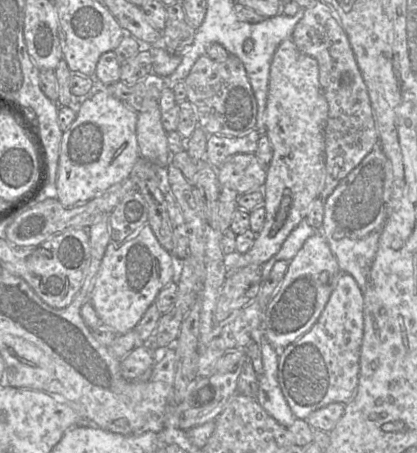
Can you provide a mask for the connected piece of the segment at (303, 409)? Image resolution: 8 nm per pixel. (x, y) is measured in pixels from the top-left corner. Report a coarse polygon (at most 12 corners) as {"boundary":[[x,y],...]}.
{"boundary":[[343,272],[317,322],[280,350],[296,418],[355,397],[364,293]]}

